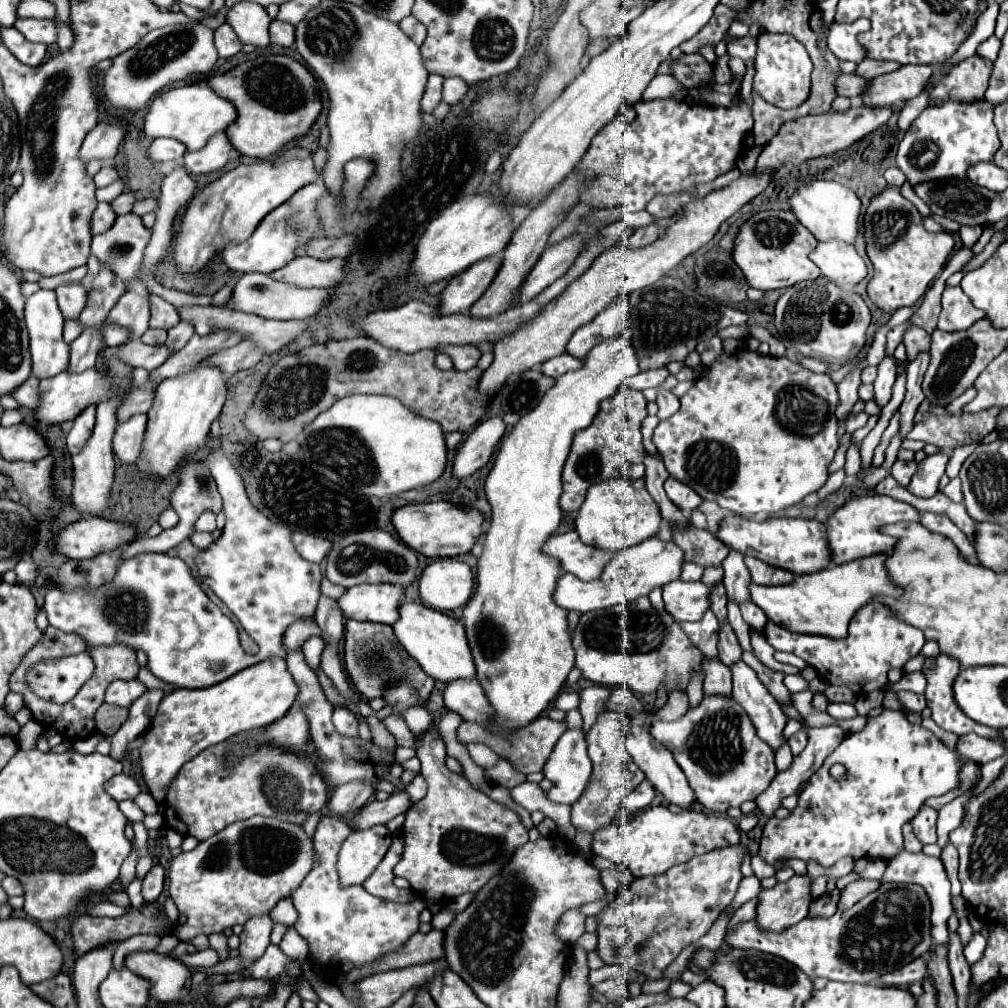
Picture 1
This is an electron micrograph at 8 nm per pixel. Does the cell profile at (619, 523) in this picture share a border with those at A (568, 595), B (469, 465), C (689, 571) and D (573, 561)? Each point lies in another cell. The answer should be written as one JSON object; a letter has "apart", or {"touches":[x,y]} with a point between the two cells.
{"A":{"touches":[636,544]},"B":"apart","C":"apart","D":{"touches":[594,547]}}

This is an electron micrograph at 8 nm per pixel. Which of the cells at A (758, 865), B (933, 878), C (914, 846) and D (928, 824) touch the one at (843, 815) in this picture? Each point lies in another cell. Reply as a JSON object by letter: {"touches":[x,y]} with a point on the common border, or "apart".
{"A":{"touches":[765,860]},"B":{"touches":[894,855]},"C":{"touches":[902,833]},"D":{"touches":[917,814]}}

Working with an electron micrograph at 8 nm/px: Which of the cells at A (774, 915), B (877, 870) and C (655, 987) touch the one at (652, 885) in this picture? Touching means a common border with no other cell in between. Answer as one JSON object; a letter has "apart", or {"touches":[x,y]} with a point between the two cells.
{"A":"apart","B":"apart","C":{"touches":[655,979]}}

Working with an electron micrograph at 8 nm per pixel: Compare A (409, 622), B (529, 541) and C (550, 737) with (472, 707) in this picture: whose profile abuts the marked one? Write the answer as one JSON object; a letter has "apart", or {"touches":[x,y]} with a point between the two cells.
{"A":{"touches":[459,678]},"B":{"touches":[486,698]},"C":{"touches":[475,722]}}

